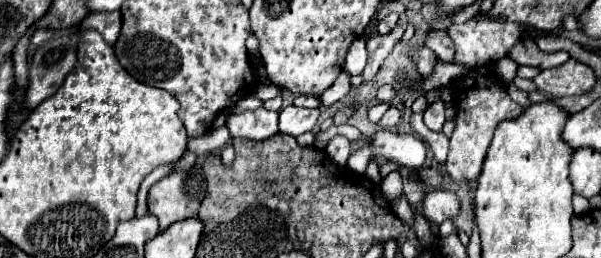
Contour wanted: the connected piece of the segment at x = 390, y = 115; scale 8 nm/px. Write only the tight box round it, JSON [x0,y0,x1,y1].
[378,107,400,131]

